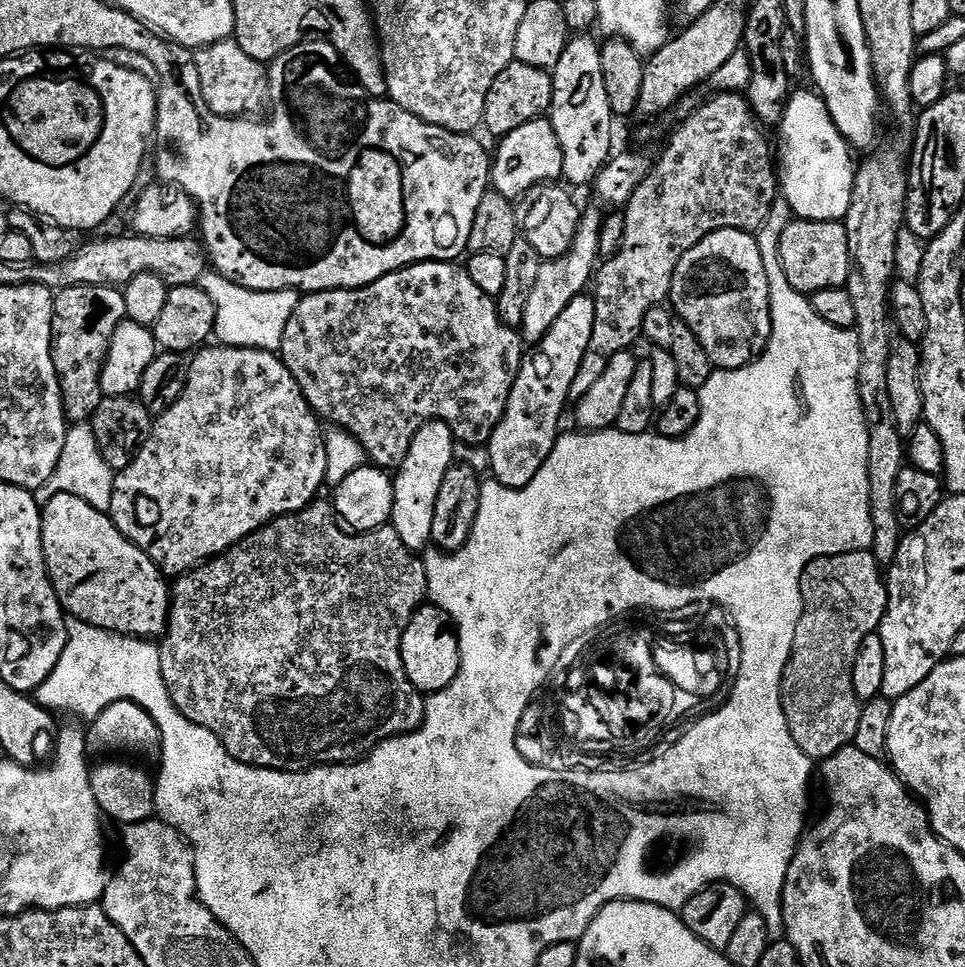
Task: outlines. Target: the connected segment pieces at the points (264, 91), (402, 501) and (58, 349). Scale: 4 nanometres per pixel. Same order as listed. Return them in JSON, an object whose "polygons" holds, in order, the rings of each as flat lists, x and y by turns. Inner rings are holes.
{"polygons":[[[234,38,207,44,204,48,195,49,196,65,198,66,198,82,202,86,202,98,206,106,219,116,230,116,233,118,244,118,249,114,256,114,260,107,265,107,268,95,268,73,265,65,259,60,250,58,242,46]],[[441,420,426,422,414,434,406,458,395,469,392,485,394,486,394,510,390,521,391,528,406,542,411,552,423,553,432,544,434,530,434,506,438,506,438,489,442,487,442,478,446,470,454,463,457,439,452,435,450,426]],[[74,286,61,288,55,293,52,301,52,357,54,370,58,374,58,382,62,390,64,415,72,422,91,421,98,406,106,399,100,379,102,366,106,362,106,354,110,350,110,342,114,338,114,330,126,318,126,302,123,291,116,286]]]}

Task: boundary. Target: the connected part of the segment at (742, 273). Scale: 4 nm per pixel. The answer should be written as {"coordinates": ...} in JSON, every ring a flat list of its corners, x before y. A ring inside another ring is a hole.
{"coordinates":[[723,228,702,238,694,250,686,250,682,262,678,262,678,270,674,270,670,304,682,323,698,334,698,342,702,342,706,354,710,354,710,362,717,369,744,368,761,356,772,333,772,315,766,266,762,266,756,236,740,228]]}

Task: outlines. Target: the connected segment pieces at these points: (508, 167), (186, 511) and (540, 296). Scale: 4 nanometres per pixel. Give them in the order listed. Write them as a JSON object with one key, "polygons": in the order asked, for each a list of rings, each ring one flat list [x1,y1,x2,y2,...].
{"polygons":[[[541,118,518,126,499,141,496,156,490,160,490,184,498,194,509,198,519,198,531,188,559,181,563,177,562,146,558,146,558,134,554,134,551,119]],[[205,346,191,357,188,366,188,381,186,390,182,390,182,398,170,406,161,416,155,417,152,432,142,446,142,450,122,471,116,473,114,482,114,498,112,499,111,517,116,523,116,529,121,532,131,544,136,544,154,562,168,578,182,576,194,568,211,560,244,540,250,534,257,532,262,526,287,513,300,512,307,504,317,499,320,487,328,476,330,461,326,454,326,432,311,406,306,402,298,382,290,374,283,360,274,352,263,352,257,348,229,348,227,346]],[[600,208,583,209,580,225,572,239,572,248,553,260,545,260,538,270,538,283,530,294,530,303,526,305,526,318,522,318,519,333,528,346,539,345,540,339,558,322,562,310,574,302,574,298,585,291,584,288,593,283,594,273,598,268,600,255,600,231,606,219,606,212]]]}

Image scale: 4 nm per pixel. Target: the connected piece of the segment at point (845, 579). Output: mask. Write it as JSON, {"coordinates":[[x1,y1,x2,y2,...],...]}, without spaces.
{"coordinates":[[871,551,847,552,837,556,822,556,810,562,800,583,804,616,794,634,794,646,786,662,780,687,782,710,794,734,794,742,813,762,823,762,838,750,849,747,858,734,858,718,862,701,854,694,854,658,858,646,879,629,888,610,888,585,882,575,882,565,873,558]]}

